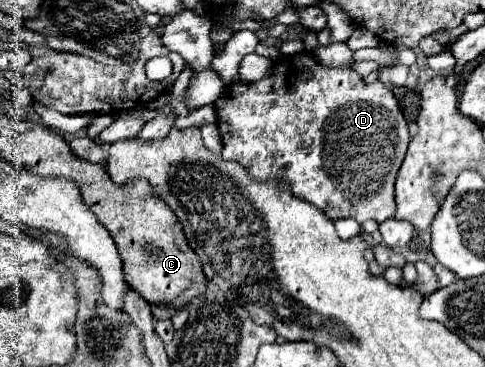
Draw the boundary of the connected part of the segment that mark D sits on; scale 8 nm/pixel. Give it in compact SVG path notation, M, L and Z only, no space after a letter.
M297 53L297 55L291 55L291 57L281 57L271 75L267 79L261 79L257 83L243 83L243 81L237 81L233 85L229 85L223 95L215 101L215 109L217 109L217 125L219 125L219 131L221 131L221 139L223 139L223 159L225 161L237 161L239 165L245 167L245 171L257 179L257 181L267 181L267 179L277 179L285 185L291 187L291 193L299 199L305 199L309 203L313 203L317 209L321 209L329 219L345 219L345 217L353 217L357 219L359 223L367 221L367 219L373 219L377 223L383 223L387 219L391 219L395 215L395 177L397 177L397 171L403 163L403 157L405 157L405 151L407 151L407 145L409 145L409 129L407 129L407 121L397 105L397 99L393 97L391 89L387 89L381 81L375 81L371 85L363 83L361 81L361 75L355 73L351 67L337 67L337 69L331 69L331 67L323 67L317 63L317 59L309 53Z

